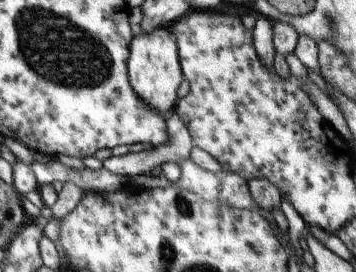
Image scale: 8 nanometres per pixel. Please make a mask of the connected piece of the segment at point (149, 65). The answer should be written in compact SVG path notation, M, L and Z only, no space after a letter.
M167 27L133 34L127 58L129 81L137 96L145 102L145 105L166 116L174 111L179 86L185 79L179 61L179 48L172 36L173 32Z

